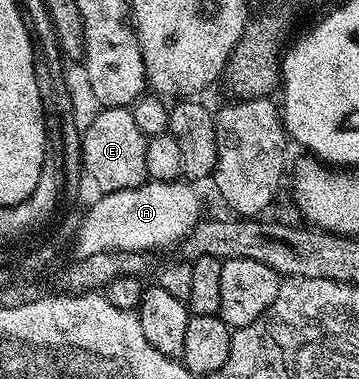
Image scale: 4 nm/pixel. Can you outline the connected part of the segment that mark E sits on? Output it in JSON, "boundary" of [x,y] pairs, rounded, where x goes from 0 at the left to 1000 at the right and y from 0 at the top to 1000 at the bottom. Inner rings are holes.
{"boundary":[[[359,282],[284,285],[265,301],[253,327],[226,340],[228,441],[245,475],[276,496],[270,501],[276,509],[357,501],[407,483],[409,367],[401,354],[390,354],[390,340],[379,332],[379,311],[368,311]]]}

